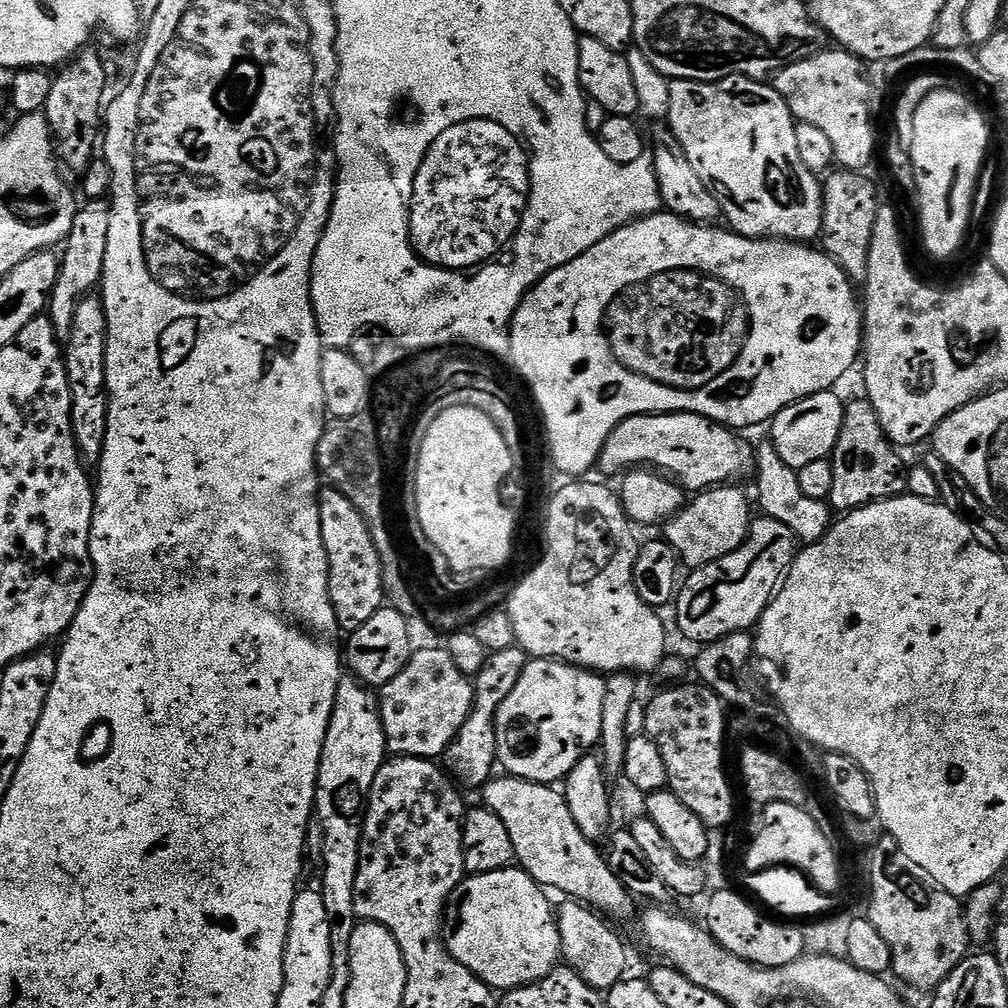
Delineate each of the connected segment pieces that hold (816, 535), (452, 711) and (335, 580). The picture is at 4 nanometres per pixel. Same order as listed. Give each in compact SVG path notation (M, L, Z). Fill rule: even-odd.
M764 442L756 448L756 471L754 473L754 481L756 480L756 496L754 492L754 500L758 505L759 511L763 515L774 518L778 522L782 522L782 526L790 526L790 530L796 536L797 541L803 542L805 545L817 544L821 538L828 532L834 523L834 513L827 500L815 500L808 497L802 491L802 485L798 482L798 471L795 468L786 466L786 462L782 462L778 458L778 450L771 442Z
M447 647L420 648L413 651L410 662L386 686L379 689L380 721L386 734L387 751L392 756L422 756L425 758L443 757L454 738L467 721L473 707L473 681L458 670L454 658L449 654Z
M324 486L319 489L316 497L318 502L318 514L322 526L322 542L326 546L326 558L328 559L328 597L334 606L336 615L336 626L341 633L350 634L358 630L358 626L364 625L369 618L374 618L378 610L385 607L384 587L382 586L382 562L380 552L374 546L374 538L354 502L346 498L336 488Z

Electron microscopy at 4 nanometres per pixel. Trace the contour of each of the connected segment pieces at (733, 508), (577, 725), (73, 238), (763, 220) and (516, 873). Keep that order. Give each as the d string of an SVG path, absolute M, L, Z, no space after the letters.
M721 486L693 495L684 507L663 525L663 539L668 541L685 569L695 570L710 562L718 562L718 558L734 554L734 550L746 543L754 513L749 493L747 496L740 488L743 487Z
M532 658L496 714L497 761L509 776L555 785L599 745L605 677L559 660Z
M107 199L88 200L77 207L74 214L74 226L70 226L68 239L62 245L62 255L60 256L60 273L56 279L56 285L52 291L52 299L48 302L46 309L52 324L56 328L56 335L67 338L74 322L74 312L78 310L80 300L93 291L92 288L101 283L104 279L104 263L106 262L106 238L110 238L110 214L112 209Z
M727 76L725 80L714 82L698 82L697 80L674 80L670 83L670 106L666 113L666 123L672 133L678 138L690 166L698 173L698 178L714 194L714 198L720 203L723 219L729 220L731 231L739 232L741 236L753 238L771 238L774 240L794 240L797 242L812 242L824 231L824 189L821 181L802 162L798 155L798 138L796 137L796 125L798 123L792 115L788 104L783 100L771 83L751 80L745 76Z
M509 866L502 870L494 870L493 872L478 874L477 876L471 874L465 875L464 879L460 881L460 885L453 890L452 897L447 900L442 917L442 935L444 937L444 944L448 947L448 953L493 990L521 988L522 986L533 984L542 978L546 978L558 967L562 960L560 955L560 935L558 934L558 926L556 925L556 912L554 911L554 904L552 908L551 902L548 901L548 896L549 893L540 887L539 882L534 878L530 878L530 874L526 874L524 869L519 866Z

